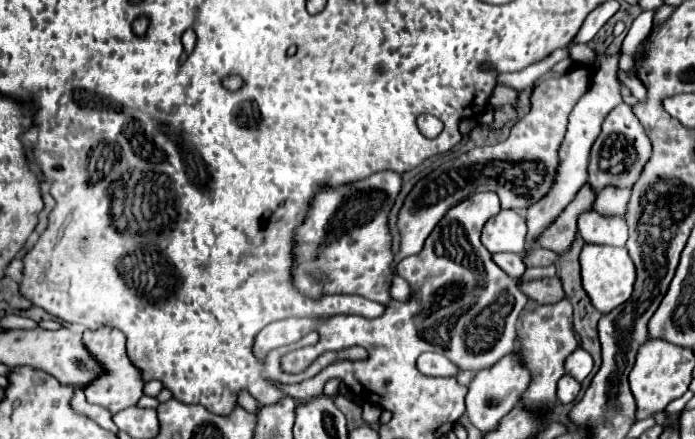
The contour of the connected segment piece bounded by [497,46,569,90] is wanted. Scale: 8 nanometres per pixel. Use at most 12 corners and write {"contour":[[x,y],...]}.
{"contour":[[569,46],[521,72],[497,74],[497,84],[515,90],[533,88],[555,62],[569,56]]}

